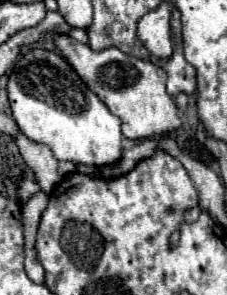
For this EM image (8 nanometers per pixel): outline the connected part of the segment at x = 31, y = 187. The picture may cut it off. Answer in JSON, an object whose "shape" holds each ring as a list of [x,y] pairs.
{"shape":[[[24,178],[24,180],[22,180],[22,184],[20,184],[20,190],[18,190],[20,204],[24,206],[24,204],[28,202],[28,198],[32,198],[38,190],[40,190],[40,186],[38,186],[38,182],[36,182],[36,180],[28,180],[28,178]]]}

